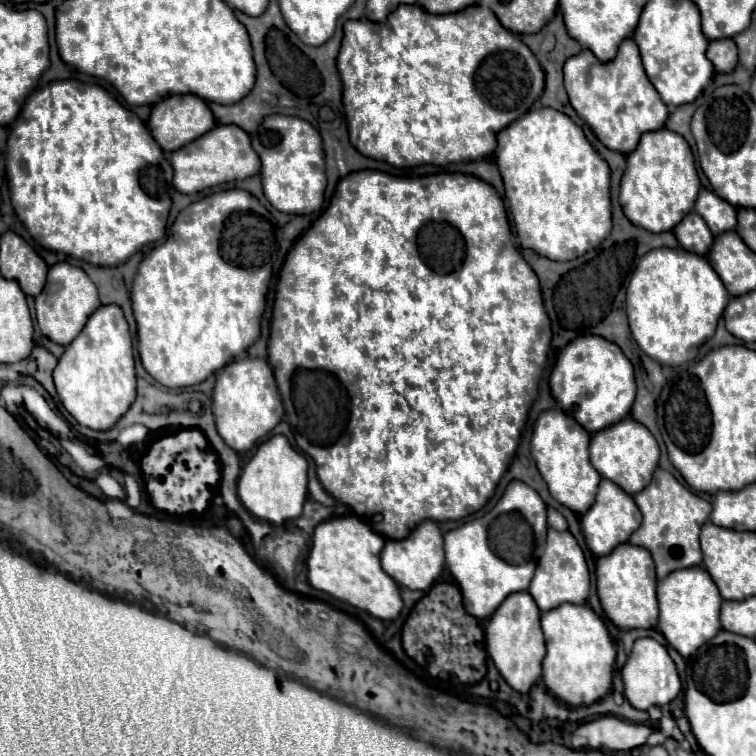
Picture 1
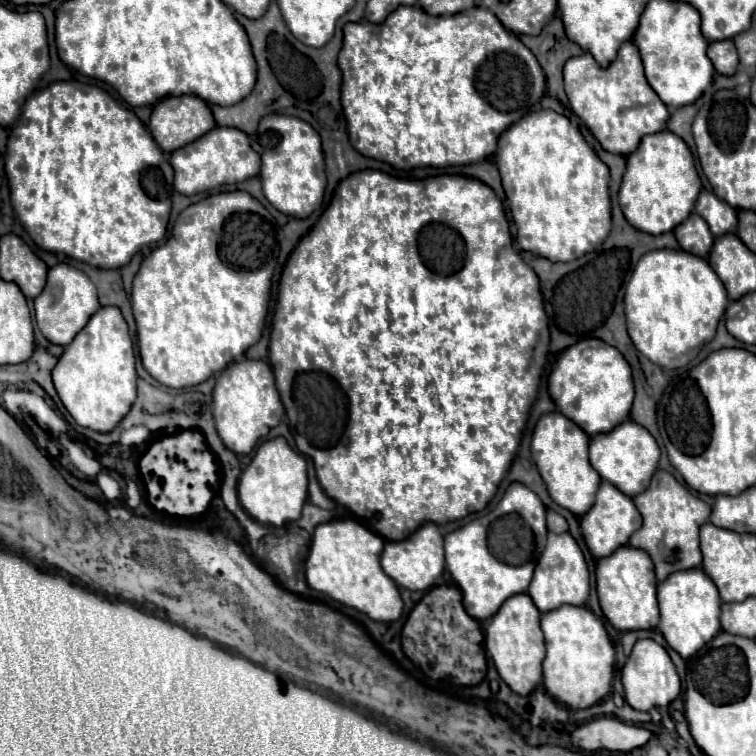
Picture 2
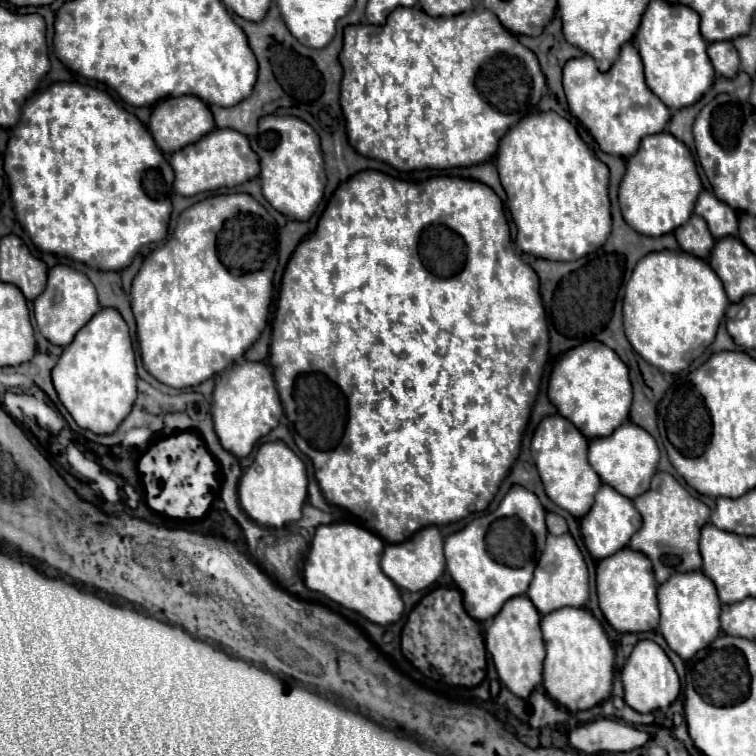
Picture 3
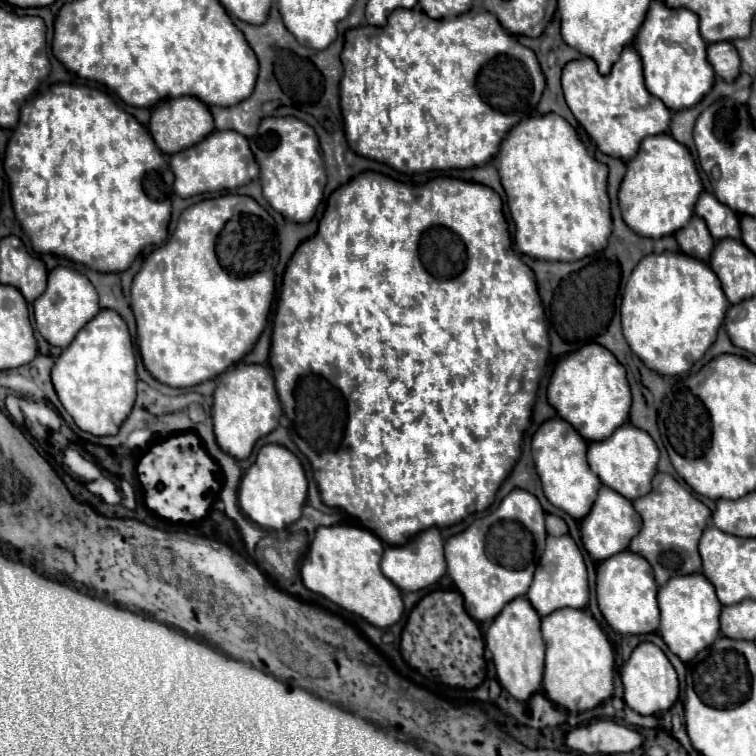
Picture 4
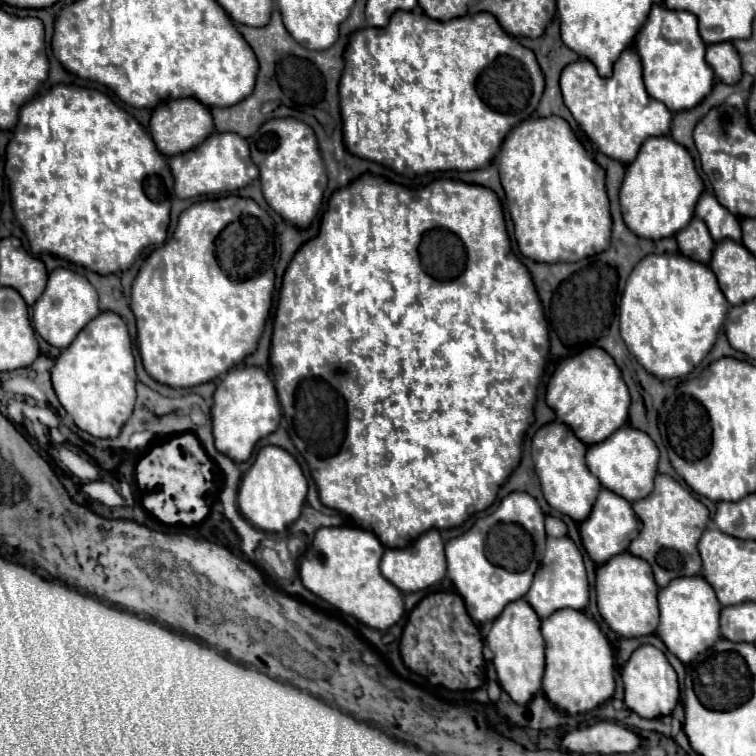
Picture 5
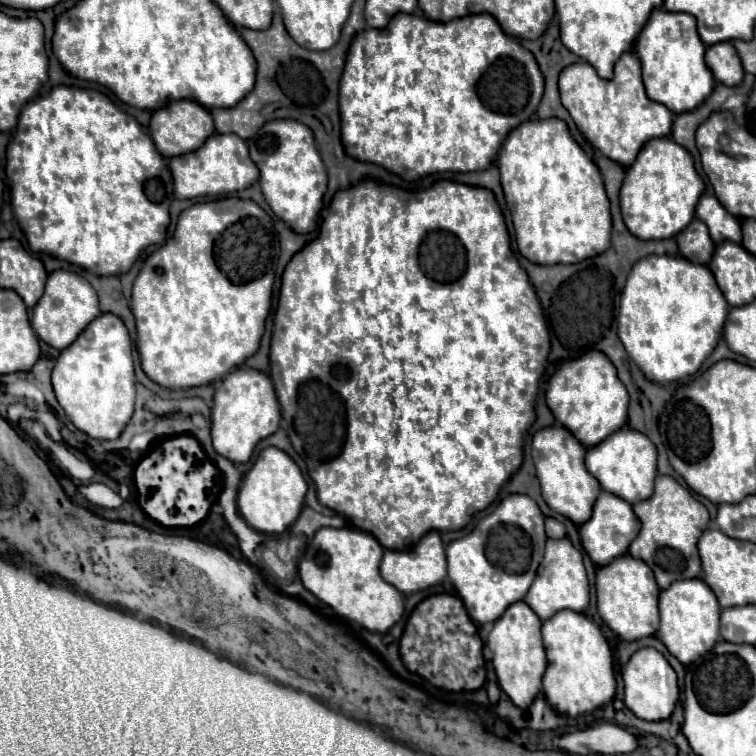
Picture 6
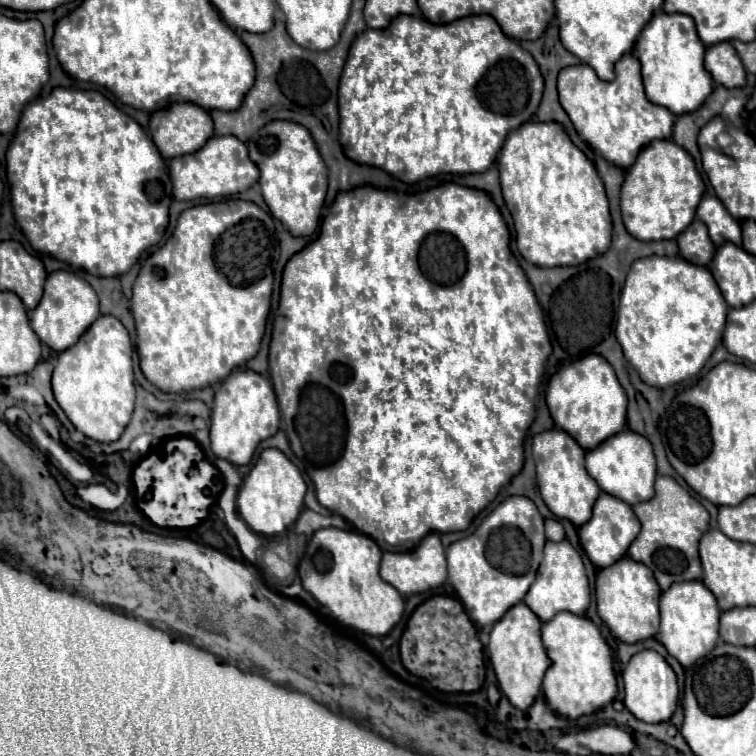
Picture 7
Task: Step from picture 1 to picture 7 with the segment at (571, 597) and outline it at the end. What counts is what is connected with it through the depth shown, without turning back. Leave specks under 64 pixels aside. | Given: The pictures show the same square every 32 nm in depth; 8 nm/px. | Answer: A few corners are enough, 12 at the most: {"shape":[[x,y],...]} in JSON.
{"shape":[[568,540],[546,542],[524,604],[548,622],[584,614],[590,588]]}

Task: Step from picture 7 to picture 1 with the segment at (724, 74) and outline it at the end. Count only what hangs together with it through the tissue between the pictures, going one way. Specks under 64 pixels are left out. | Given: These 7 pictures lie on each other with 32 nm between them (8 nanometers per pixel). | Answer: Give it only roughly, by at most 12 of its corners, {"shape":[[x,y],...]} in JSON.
{"shape":[[732,38],[712,40],[708,60],[718,72],[732,72],[738,48]]}

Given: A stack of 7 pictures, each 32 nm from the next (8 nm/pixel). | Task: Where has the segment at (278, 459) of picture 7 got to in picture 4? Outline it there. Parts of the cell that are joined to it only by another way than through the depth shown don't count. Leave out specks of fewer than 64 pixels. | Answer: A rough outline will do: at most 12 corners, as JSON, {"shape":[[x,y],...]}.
{"shape":[[264,444],[238,504],[254,524],[300,518],[308,482],[282,444]]}

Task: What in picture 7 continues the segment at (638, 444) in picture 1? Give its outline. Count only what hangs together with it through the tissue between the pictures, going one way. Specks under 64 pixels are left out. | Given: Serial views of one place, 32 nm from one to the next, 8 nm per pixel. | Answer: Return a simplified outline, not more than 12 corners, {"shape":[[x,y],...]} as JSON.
{"shape":[[630,428],[586,452],[588,474],[626,504],[650,500],[656,456]]}

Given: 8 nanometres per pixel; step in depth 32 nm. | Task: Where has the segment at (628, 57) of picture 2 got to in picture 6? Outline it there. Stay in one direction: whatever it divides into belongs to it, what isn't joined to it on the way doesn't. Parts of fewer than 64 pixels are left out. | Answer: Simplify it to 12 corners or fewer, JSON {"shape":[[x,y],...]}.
{"shape":[[624,52],[614,78],[588,62],[560,72],[578,130],[632,164],[674,114],[648,98],[642,64]]}

